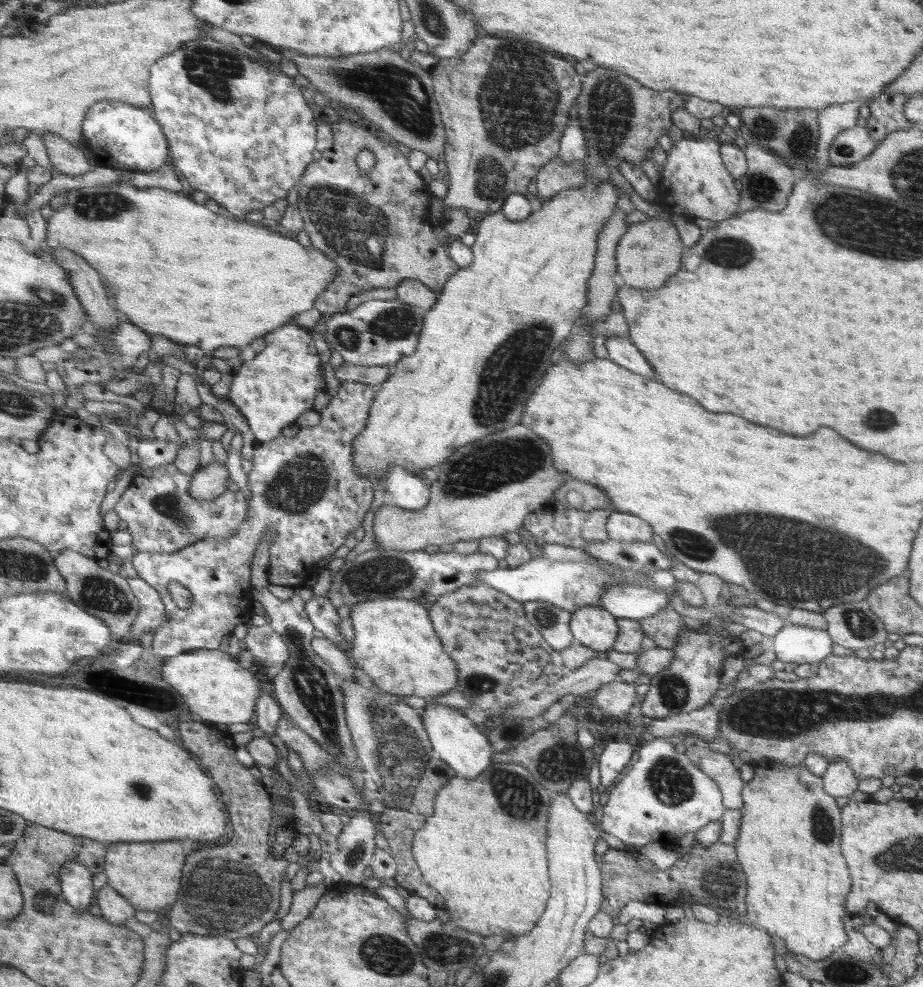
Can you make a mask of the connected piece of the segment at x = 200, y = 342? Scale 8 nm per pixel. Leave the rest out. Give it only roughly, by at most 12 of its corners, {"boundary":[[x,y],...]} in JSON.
{"boundary":[[68,192],[47,248],[150,336],[207,354],[336,278],[316,247],[186,194]]}

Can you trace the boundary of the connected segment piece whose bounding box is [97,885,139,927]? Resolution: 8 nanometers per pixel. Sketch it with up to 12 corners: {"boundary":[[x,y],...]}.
{"boundary":[[112,886],[98,892],[103,917],[126,927],[139,910]]}

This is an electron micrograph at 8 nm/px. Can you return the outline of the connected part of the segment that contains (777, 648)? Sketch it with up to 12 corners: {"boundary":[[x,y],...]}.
{"boundary":[[790,624],[774,635],[785,663],[814,664],[832,655],[826,629]]}

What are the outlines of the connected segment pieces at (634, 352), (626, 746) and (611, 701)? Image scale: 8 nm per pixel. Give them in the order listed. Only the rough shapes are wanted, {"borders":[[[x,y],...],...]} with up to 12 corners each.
{"borders":[[[606,336],[609,359],[656,379],[654,367],[628,337]],[[610,739],[597,758],[600,784],[613,786],[630,766],[634,746]],[[615,681],[593,692],[594,702],[623,717],[638,703],[635,684]]]}

